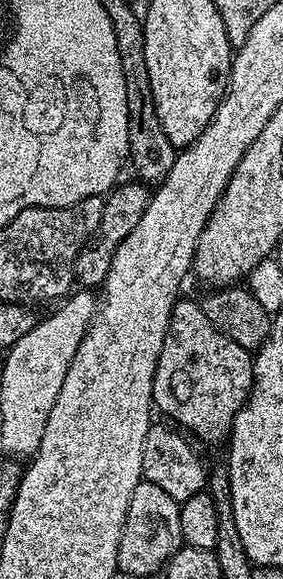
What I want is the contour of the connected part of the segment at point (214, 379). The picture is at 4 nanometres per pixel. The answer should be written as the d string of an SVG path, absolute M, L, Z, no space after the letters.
M178 299L169 319L169 329L155 370L153 403L156 411L170 416L174 421L169 420L174 425L180 426L186 433L194 432L201 440L225 442L229 439L229 433L233 431L234 418L245 405L245 400L252 389L253 356L250 349L239 346L239 342L227 338L227 334L220 332L211 322L211 318L203 314L200 303L196 299L194 301Z

